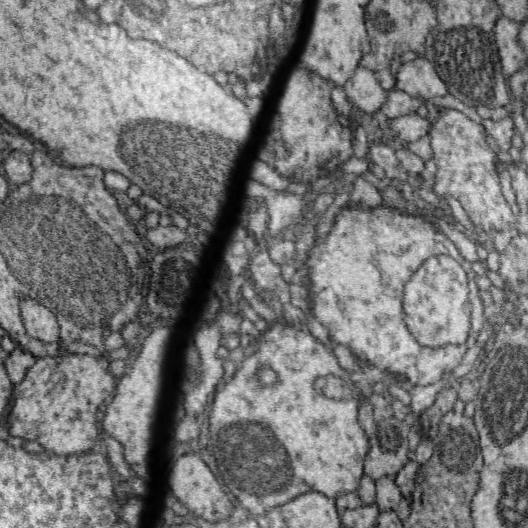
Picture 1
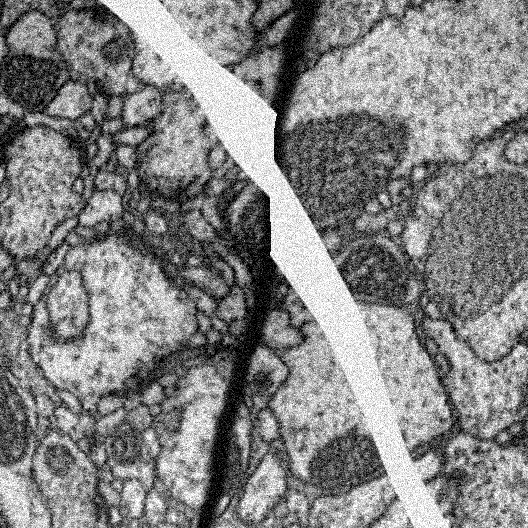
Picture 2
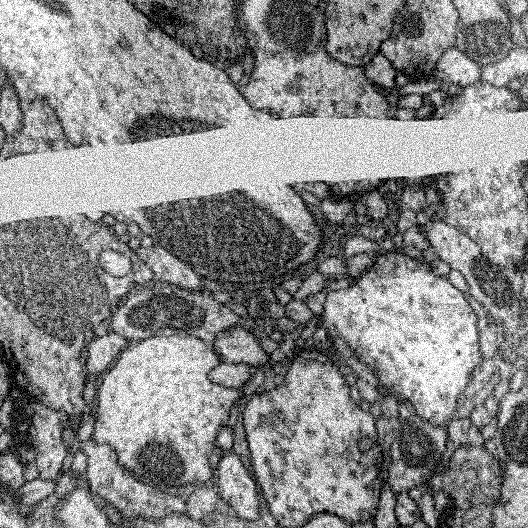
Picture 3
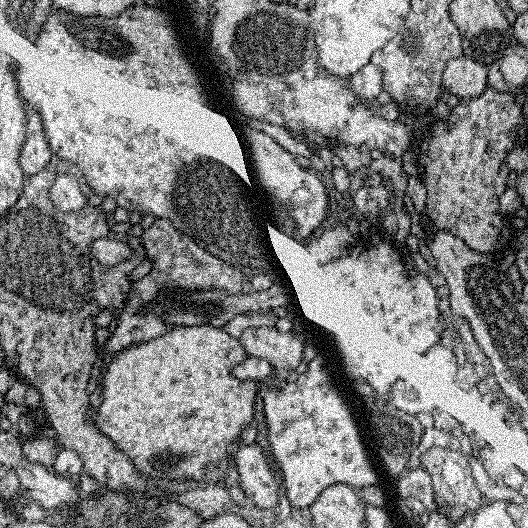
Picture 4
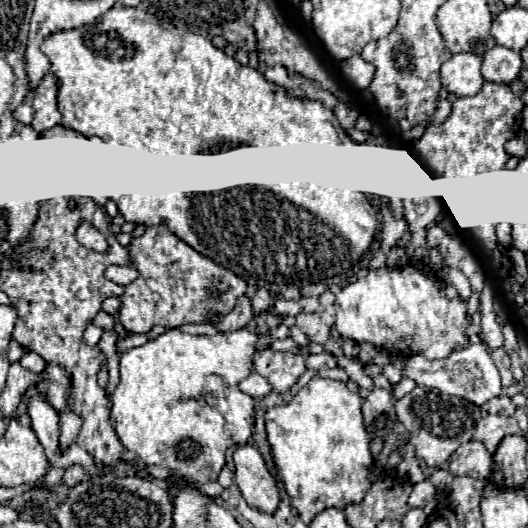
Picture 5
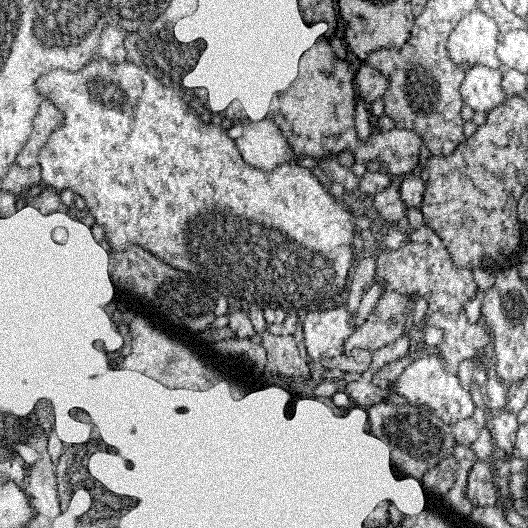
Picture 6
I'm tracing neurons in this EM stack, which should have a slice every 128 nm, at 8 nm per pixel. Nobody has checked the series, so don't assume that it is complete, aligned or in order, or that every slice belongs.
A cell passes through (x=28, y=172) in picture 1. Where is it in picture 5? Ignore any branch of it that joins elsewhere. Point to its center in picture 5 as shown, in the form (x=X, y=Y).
(x=45, y=104)

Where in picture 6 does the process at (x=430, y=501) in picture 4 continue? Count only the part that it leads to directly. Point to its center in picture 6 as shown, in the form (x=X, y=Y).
(x=438, y=482)

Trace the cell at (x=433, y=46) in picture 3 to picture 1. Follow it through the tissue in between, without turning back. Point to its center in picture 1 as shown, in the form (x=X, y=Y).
(x=397, y=22)

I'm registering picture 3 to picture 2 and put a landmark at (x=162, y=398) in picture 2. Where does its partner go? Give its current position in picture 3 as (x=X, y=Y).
(x=370, y=404)

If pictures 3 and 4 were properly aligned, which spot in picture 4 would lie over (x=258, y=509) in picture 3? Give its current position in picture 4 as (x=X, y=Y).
(x=270, y=505)

